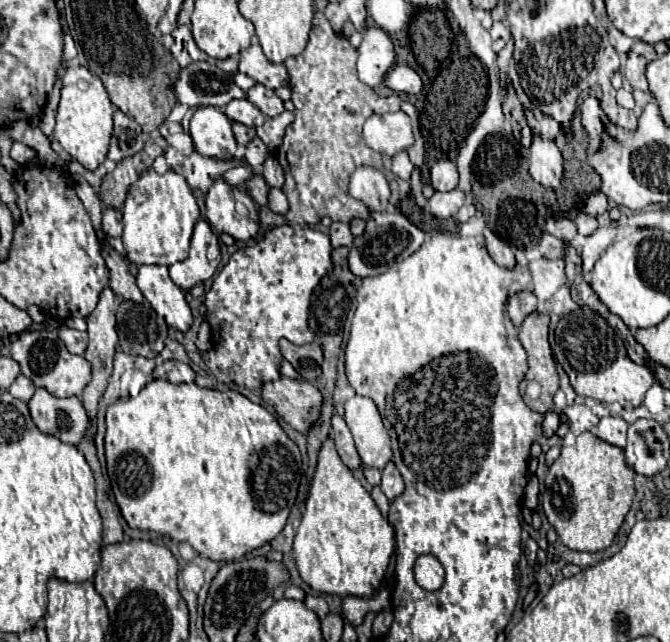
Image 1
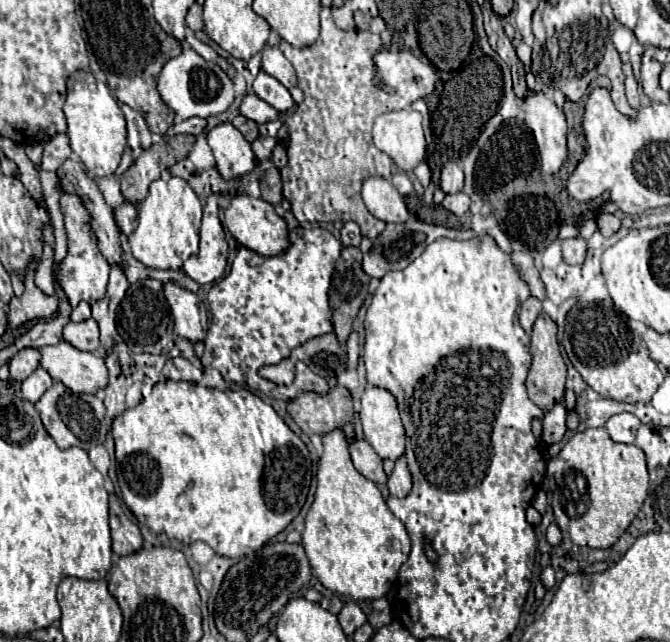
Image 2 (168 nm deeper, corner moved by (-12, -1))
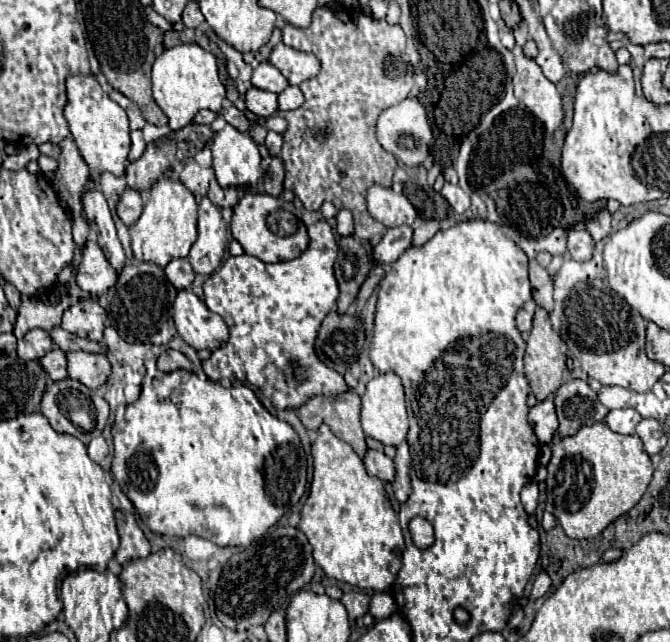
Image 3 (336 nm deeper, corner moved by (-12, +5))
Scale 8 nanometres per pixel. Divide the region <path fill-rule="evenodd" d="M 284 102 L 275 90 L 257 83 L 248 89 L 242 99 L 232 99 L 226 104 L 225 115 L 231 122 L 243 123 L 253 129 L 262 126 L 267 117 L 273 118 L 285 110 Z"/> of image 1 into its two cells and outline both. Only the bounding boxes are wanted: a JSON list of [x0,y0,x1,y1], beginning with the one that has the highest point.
[[246,82,285,118],[225,98,267,129]]

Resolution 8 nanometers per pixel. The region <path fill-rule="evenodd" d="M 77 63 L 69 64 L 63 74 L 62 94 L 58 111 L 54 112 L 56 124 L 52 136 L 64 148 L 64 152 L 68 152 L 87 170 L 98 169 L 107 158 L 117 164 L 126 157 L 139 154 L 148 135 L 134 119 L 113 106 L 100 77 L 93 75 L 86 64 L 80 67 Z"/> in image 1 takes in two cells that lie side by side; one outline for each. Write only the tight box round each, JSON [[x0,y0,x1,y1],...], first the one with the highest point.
[[52,64,114,170],[107,107,148,164]]

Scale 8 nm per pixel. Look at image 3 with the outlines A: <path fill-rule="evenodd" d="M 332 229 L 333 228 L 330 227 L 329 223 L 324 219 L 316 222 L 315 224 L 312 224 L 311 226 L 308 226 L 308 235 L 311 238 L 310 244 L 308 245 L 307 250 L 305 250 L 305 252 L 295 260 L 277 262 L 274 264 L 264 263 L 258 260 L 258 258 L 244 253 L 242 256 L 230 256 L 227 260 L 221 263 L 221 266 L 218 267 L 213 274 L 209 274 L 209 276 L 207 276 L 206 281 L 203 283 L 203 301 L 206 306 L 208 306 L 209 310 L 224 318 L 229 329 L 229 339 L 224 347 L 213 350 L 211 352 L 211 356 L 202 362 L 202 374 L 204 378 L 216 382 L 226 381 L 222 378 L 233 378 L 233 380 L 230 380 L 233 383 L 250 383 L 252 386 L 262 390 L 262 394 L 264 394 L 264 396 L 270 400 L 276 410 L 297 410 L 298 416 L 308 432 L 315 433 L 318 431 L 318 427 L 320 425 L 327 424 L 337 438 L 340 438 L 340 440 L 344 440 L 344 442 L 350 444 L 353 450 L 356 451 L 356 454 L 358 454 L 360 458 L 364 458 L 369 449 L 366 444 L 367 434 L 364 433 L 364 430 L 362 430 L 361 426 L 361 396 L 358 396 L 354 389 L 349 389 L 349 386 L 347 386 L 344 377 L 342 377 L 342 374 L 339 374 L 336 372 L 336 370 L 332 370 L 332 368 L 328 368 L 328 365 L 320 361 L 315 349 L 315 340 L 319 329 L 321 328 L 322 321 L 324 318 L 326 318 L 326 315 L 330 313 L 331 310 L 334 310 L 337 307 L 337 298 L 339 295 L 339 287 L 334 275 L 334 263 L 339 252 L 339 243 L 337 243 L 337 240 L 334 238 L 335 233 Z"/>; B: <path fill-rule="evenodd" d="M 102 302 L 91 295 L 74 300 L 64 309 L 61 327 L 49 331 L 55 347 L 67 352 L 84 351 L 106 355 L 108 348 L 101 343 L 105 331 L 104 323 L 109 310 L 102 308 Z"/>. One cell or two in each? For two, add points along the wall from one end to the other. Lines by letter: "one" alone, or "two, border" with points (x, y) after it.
A: two, border (348, 388), (346, 391), (336, 395), (314, 395), (296, 409)
B: two, border (61, 326), (66, 331), (100, 342)

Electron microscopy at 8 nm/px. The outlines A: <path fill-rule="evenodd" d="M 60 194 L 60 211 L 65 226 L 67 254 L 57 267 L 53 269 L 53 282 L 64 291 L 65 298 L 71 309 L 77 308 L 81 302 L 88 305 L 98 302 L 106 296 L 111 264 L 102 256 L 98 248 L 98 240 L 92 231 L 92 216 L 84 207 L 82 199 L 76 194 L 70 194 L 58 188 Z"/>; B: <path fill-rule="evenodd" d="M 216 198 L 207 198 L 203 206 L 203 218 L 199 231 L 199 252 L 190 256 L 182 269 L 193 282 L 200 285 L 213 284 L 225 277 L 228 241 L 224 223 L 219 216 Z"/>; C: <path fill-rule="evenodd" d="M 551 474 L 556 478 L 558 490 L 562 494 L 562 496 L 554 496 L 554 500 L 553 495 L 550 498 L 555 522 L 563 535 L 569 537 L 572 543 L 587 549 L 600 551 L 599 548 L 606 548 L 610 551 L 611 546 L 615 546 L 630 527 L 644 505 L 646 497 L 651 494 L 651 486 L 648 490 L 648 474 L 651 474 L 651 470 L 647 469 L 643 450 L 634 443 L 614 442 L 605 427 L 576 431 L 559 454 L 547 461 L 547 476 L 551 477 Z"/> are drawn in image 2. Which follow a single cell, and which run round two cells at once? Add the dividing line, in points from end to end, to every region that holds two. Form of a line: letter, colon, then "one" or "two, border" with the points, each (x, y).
A: one
B: one
C: one

